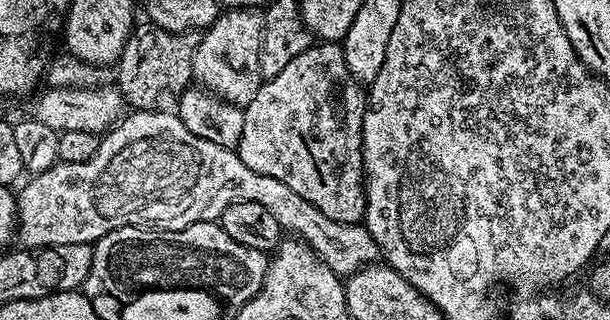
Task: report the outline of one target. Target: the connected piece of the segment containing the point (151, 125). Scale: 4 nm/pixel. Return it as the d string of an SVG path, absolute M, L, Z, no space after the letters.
M153 108L151 110L136 110L132 115L121 117L111 129L100 138L100 147L98 152L94 152L94 156L90 156L90 160L86 160L82 164L66 164L65 162L57 162L49 170L44 170L41 174L33 174L19 187L16 199L16 221L18 223L18 238L21 238L23 245L28 248L47 248L49 246L61 246L62 244L82 244L83 242L94 244L102 236L106 236L110 232L114 232L118 228L126 228L127 226L147 226L153 230L181 230L190 224L198 224L199 222L214 222L219 219L222 212L226 212L226 208L230 208L230 204L238 204L239 202L253 202L254 204L262 204L262 208L269 210L274 215L274 220L278 220L281 231L287 232L289 235L295 236L300 241L305 242L310 249L323 260L335 274L347 276L358 272L364 266L371 266L381 257L382 251L377 246L376 241L370 236L368 230L363 225L355 222L339 222L338 220L330 220L330 216L318 212L318 208L314 208L314 204L310 204L310 200L302 200L302 196L298 196L298 192L293 192L287 184L282 184L282 180L274 180L274 176L262 176L262 172L254 172L254 168L246 168L246 164L242 164L239 153L235 149L223 146L222 144L210 144L210 140L202 140L202 136L194 136L194 132L190 132L190 128L186 128L186 124L182 124L179 113L172 112L167 114L164 108Z

